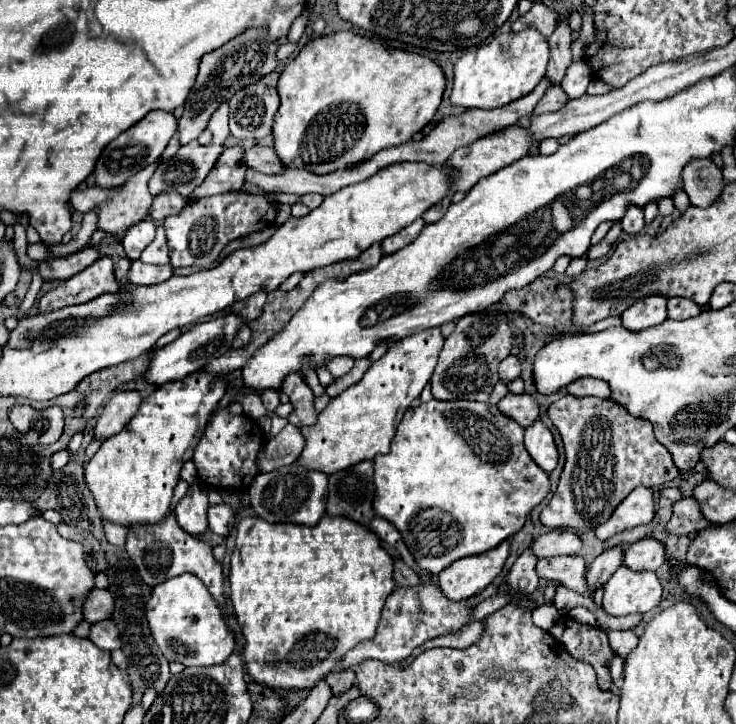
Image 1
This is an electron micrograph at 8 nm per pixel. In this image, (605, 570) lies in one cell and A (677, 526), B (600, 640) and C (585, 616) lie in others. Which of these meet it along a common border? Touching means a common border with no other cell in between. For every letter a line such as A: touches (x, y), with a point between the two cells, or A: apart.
A: apart
B: apart
C: apart

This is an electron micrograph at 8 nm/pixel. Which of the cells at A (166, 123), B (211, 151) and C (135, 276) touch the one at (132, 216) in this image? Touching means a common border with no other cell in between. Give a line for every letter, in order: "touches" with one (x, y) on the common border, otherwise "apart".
A: touches (125, 179)
B: touches (148, 182)
C: apart

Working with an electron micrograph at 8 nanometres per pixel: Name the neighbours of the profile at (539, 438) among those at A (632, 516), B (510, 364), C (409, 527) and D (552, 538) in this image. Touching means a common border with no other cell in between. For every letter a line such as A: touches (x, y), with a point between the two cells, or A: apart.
A: apart
B: apart
C: touches (530, 454)
D: apart

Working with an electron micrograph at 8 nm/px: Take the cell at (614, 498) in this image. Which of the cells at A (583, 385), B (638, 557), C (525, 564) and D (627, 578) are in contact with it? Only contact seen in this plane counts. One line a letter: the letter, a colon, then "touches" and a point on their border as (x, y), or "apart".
A: touches (588, 396)
B: apart
C: apart
D: apart

